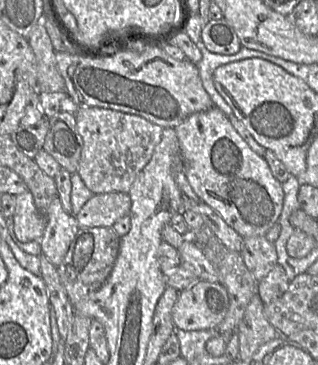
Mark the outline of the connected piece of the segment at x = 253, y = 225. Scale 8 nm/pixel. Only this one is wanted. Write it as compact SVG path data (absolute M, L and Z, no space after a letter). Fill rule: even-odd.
M216 106L186 117L175 127L185 174L197 197L210 206L242 238L266 235L283 208L282 183L272 174L264 157L255 153L238 134L224 112Z

